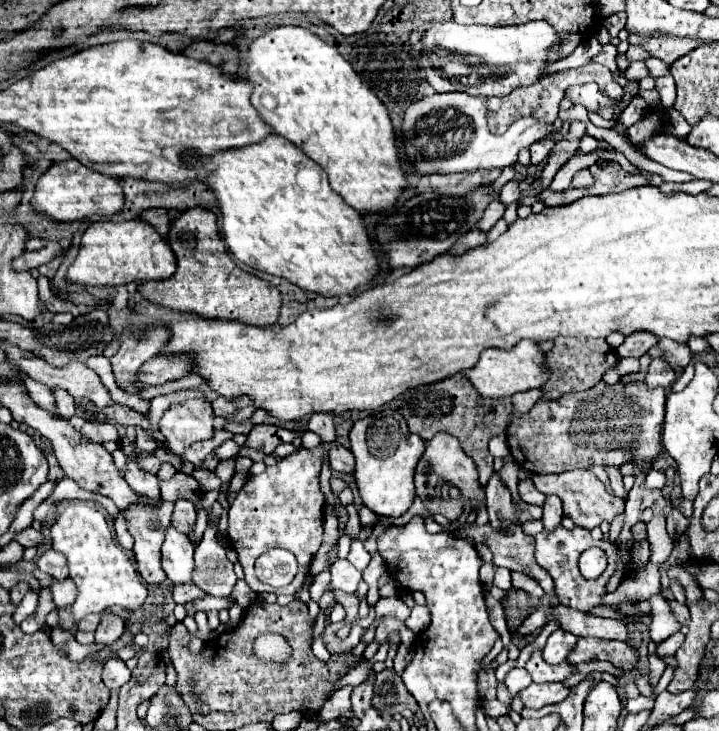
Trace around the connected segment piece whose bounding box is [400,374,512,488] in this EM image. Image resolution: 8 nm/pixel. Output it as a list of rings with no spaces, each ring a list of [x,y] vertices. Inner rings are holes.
[[[454,374],[440,382],[406,390],[402,394],[402,406],[400,406],[408,430],[418,434],[422,440],[430,440],[438,430],[448,430],[460,440],[466,454],[476,462],[478,482],[482,488],[488,484],[490,476],[494,474],[492,456],[488,454],[488,440],[494,434],[504,432],[510,420],[510,410],[512,410],[512,400],[508,396],[496,400],[482,398],[468,382],[468,378],[462,374]]]

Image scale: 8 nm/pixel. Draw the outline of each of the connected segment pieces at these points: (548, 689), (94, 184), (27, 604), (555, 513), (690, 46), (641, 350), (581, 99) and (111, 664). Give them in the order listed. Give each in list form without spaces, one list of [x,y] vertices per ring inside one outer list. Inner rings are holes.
[[[532,682],[528,688],[520,692],[520,700],[524,702],[524,706],[534,708],[534,710],[546,704],[562,702],[566,696],[568,696],[568,688],[562,684],[554,684],[554,682],[544,682],[544,684]]]
[[[70,158],[66,162],[52,164],[48,168],[48,172],[38,178],[30,204],[36,212],[40,212],[52,220],[72,222],[72,220],[90,218],[94,214],[110,216],[114,212],[120,212],[124,206],[124,194],[122,194],[122,188],[116,178],[90,170],[90,168],[82,166],[76,158]]]
[[[30,590],[30,592],[28,592],[24,598],[22,598],[22,602],[16,606],[14,614],[12,614],[14,624],[22,624],[26,618],[34,616],[36,606],[38,606],[38,594],[36,594],[34,590]]]
[[[548,496],[544,502],[544,528],[546,530],[554,530],[562,520],[562,500],[558,496]]]
[[[630,36],[628,42],[642,46],[650,56],[660,58],[666,64],[672,64],[680,56],[694,50],[694,46],[702,44],[702,40],[668,40],[668,38],[636,38],[636,36]]]
[[[634,332],[634,334],[626,336],[626,340],[624,340],[622,346],[618,346],[618,354],[620,354],[622,358],[626,358],[626,356],[640,358],[640,356],[644,356],[656,342],[658,342],[658,338],[656,338],[654,334],[650,334],[650,332]]]
[[[584,84],[584,86],[570,86],[566,90],[566,98],[572,100],[572,104],[580,104],[584,106],[588,112],[596,112],[600,108],[606,108],[606,106],[616,106],[620,104],[620,100],[612,100],[608,96],[604,96],[598,86],[594,84]]]
[[[108,658],[104,662],[104,672],[102,672],[104,684],[110,688],[110,692],[122,688],[130,680],[130,670],[120,658]]]

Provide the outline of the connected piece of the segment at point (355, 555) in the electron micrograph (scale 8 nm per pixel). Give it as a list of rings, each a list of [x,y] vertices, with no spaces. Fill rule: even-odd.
[[[354,540],[352,542],[352,548],[350,548],[350,554],[348,554],[348,562],[354,564],[358,570],[364,570],[370,562],[370,554],[368,550],[364,548],[364,542],[362,540]]]

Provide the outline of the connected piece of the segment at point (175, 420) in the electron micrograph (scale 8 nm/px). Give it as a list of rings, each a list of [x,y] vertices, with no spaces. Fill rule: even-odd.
[[[186,400],[170,406],[160,420],[160,432],[166,438],[168,452],[182,456],[194,442],[214,436],[210,404],[204,400]]]

